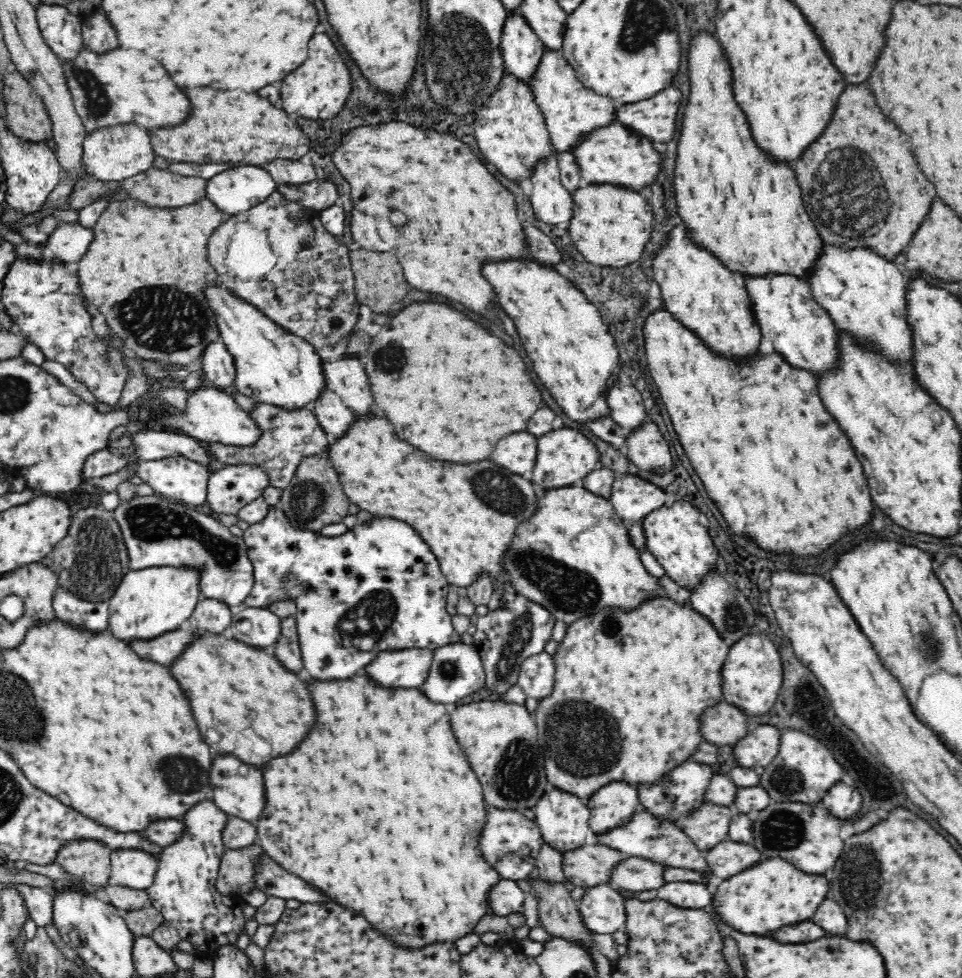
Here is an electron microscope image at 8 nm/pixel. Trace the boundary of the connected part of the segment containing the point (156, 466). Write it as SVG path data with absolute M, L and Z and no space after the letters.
M136 455L130 459L135 461L139 477L148 483L156 494L184 504L190 503L194 504L194 506L202 506L202 504L206 504L212 469L186 458L144 460Z

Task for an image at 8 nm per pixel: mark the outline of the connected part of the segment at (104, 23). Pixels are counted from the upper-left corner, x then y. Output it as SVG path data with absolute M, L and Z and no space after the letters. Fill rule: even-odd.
M96 11L83 18L82 21L82 34L86 49L100 55L118 48L116 32L102 12Z

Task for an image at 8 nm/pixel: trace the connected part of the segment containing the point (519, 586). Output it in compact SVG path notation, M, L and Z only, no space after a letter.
M564 487L548 490L541 498L540 512L518 532L518 540L510 547L506 570L516 592L544 606L565 624L594 616L606 608L616 608L630 614L644 602L665 597L660 576L650 574L640 559L640 550L633 545L627 523L620 518L609 499L588 492L584 487Z

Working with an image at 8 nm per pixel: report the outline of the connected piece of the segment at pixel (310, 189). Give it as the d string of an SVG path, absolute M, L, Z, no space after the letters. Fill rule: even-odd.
M320 178L308 184L302 184L298 188L284 188L280 192L290 201L297 202L313 212L328 210L342 198L338 191L338 184Z

